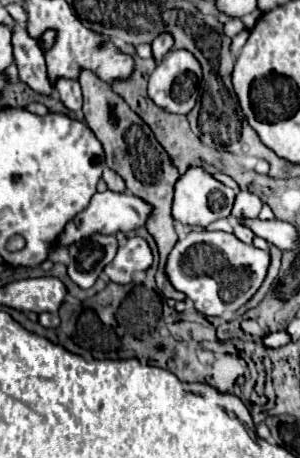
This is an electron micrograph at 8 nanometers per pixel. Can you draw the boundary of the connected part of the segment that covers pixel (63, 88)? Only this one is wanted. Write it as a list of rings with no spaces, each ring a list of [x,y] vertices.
[[[59,80],[55,90],[57,90],[57,94],[67,110],[71,110],[71,112],[81,110],[83,100],[81,100],[81,86],[77,80]]]

